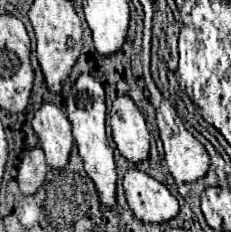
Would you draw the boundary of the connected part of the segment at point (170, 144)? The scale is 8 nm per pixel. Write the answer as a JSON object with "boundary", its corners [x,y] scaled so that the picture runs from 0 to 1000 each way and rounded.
{"boundary":[[[636,336],[645,353],[645,388],[662,405],[662,448],[671,448],[671,474],[680,474],[680,543],[688,543],[688,586],[697,586],[697,612],[714,629],[714,707],[740,741],[740,759],[758,767],[758,784],[835,784],[835,776],[861,776],[896,750],[896,724],[905,724],[905,672],[896,672],[896,647],[887,629],[835,595],[835,578],[810,569],[810,552],[792,543],[784,509],[766,500],[758,466],[732,448],[732,431],[714,431],[697,414],[697,397],[680,388],[680,371],[662,362],[654,336]]]}

